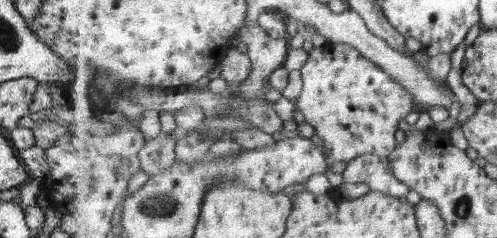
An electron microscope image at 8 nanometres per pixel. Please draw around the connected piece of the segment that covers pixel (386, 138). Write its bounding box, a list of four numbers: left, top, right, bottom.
[296,41,415,161]

